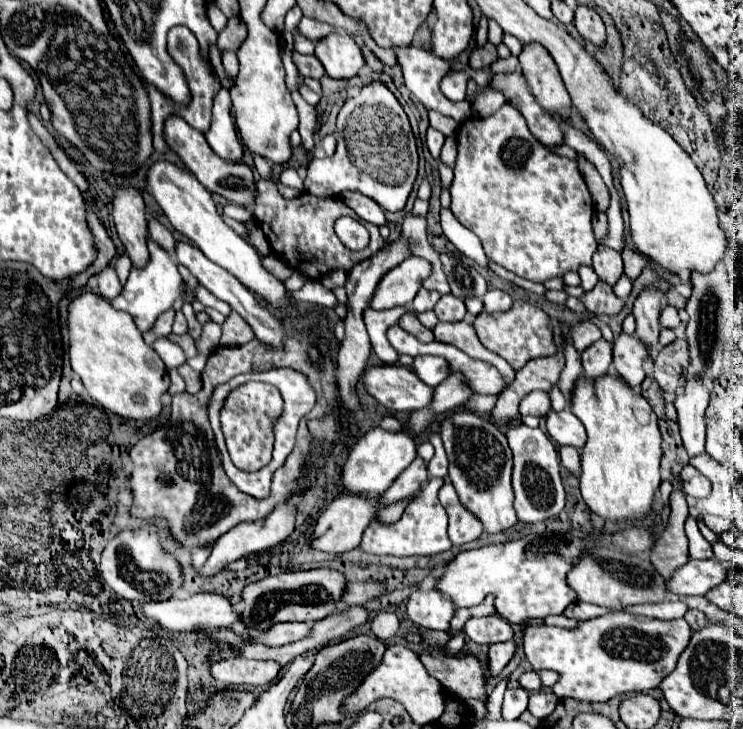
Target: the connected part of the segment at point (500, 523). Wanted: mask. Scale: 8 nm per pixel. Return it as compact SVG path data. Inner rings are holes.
M467 409L449 411L439 421L439 433L449 457L449 479L457 489L461 503L473 511L487 533L499 533L517 523L511 487L511 449L505 435L487 417Z

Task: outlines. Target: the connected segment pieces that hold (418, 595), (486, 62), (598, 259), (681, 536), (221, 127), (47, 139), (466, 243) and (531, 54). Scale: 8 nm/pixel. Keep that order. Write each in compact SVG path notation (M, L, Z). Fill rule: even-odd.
M437 589L415 591L407 601L407 617L419 627L449 631L453 615L455 605L451 605L451 599L443 597Z
M485 43L483 47L475 47L469 55L469 67L473 69L481 69L481 67L489 67L493 61L497 59L497 49L493 43Z
M599 245L593 255L593 269L599 275L599 279L607 281L609 285L615 285L623 273L621 253L615 249L607 249L605 245Z
M671 477L675 491L671 493L671 515L667 521L667 527L663 535L659 535L657 547L649 555L653 567L663 575L665 581L669 581L671 573L679 565L685 565L689 561L689 551L687 551L687 535L685 535L685 519L687 519L687 501L685 495L681 493L681 481L679 477Z
M219 89L213 101L213 121L205 133L209 147L225 161L237 163L243 159L245 147L239 141L235 121L231 115L231 95L227 89Z
M27 109L28 120L35 134L43 141L43 144L51 151L60 169L79 187L82 193L88 192L88 184L79 171L75 162L65 154L63 149L44 127L42 120L35 113Z
M449 209L441 211L441 227L445 237L463 253L467 255L471 261L475 261L481 267L489 267L489 259L481 249L479 239L463 225L459 225L459 221L455 221L453 213Z
M523 45L519 63L537 103L551 113L567 115L571 99L567 89L563 89L563 79L559 77L559 69L555 69L555 61L547 57L547 51L541 45Z

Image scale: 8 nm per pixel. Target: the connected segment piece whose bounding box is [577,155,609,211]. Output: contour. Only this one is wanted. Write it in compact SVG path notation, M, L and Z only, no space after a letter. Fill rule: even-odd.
M577 155L577 167L579 167L579 173L581 173L581 177L585 179L585 183L589 187L589 193L591 193L591 197L595 201L595 207L599 211L607 211L607 207L609 207L609 191L607 191L607 185L603 183L599 171L595 169L595 165L591 165L587 159Z

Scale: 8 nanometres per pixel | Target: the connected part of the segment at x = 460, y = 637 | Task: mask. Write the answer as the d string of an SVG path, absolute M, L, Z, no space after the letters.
M459 631L459 633L453 633L453 637L449 639L449 643L447 643L447 655L457 655L459 651L461 651L461 647L463 647L463 643L465 643L465 633L463 631Z

